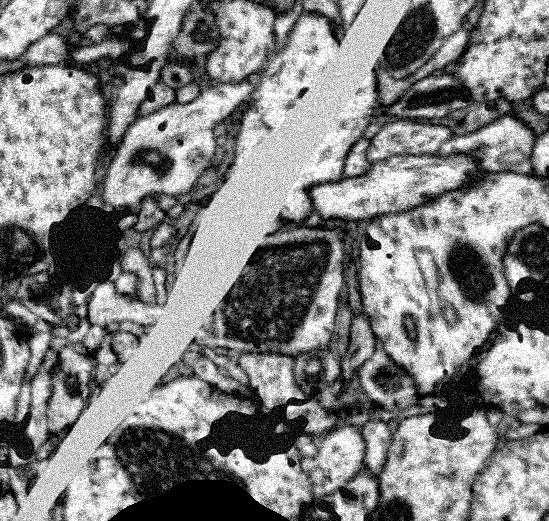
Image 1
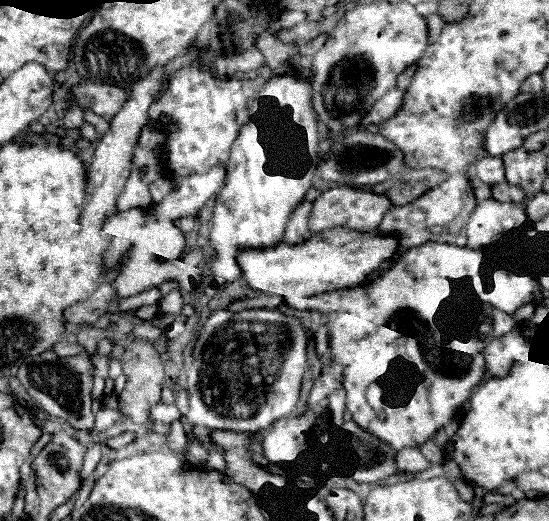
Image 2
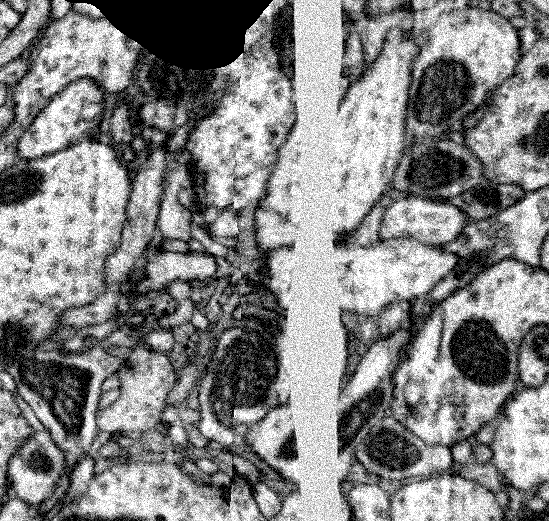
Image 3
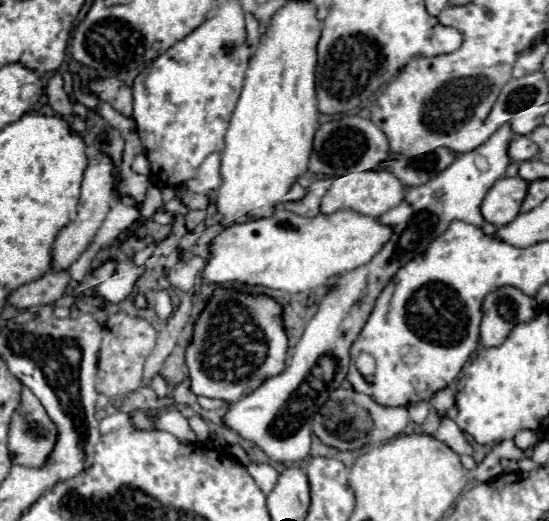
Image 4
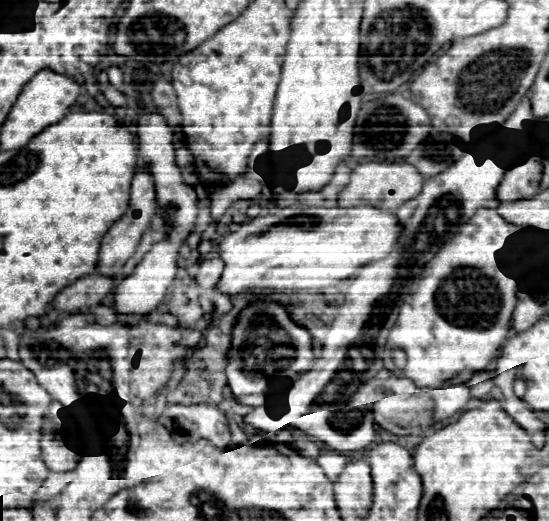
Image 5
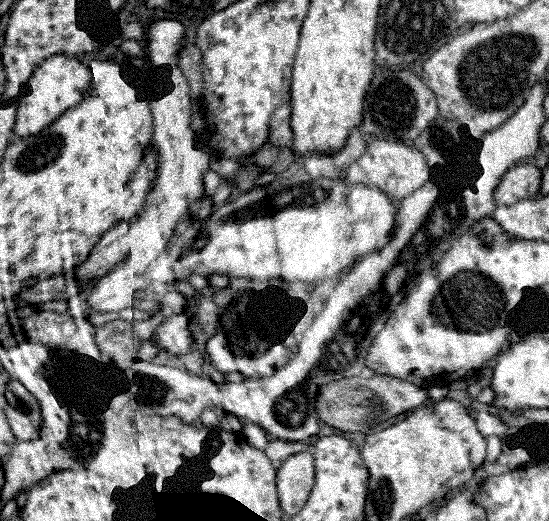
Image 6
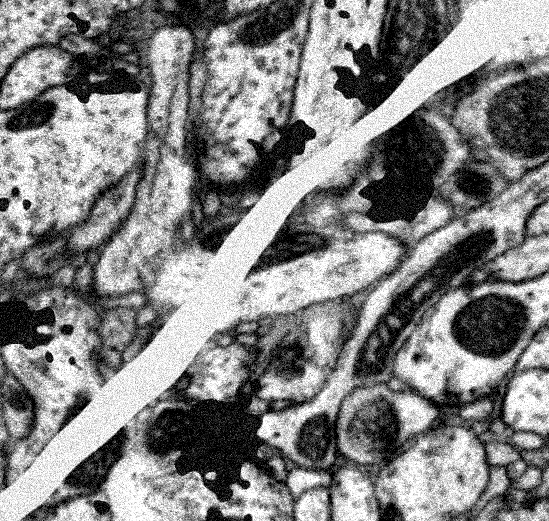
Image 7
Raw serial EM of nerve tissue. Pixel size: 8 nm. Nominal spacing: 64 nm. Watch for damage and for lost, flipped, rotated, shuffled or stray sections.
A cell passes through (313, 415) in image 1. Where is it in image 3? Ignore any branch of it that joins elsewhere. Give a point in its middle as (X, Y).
(247, 469)

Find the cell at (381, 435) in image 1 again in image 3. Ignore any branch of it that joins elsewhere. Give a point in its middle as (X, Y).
(372, 510)

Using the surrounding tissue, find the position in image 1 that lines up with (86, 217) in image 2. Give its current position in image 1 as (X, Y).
(110, 127)

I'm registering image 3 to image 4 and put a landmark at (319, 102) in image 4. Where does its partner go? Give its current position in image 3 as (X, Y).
(411, 121)

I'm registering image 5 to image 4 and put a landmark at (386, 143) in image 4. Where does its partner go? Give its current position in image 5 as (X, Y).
(429, 121)

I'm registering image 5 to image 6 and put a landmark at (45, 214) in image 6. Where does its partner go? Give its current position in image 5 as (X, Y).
(37, 219)

